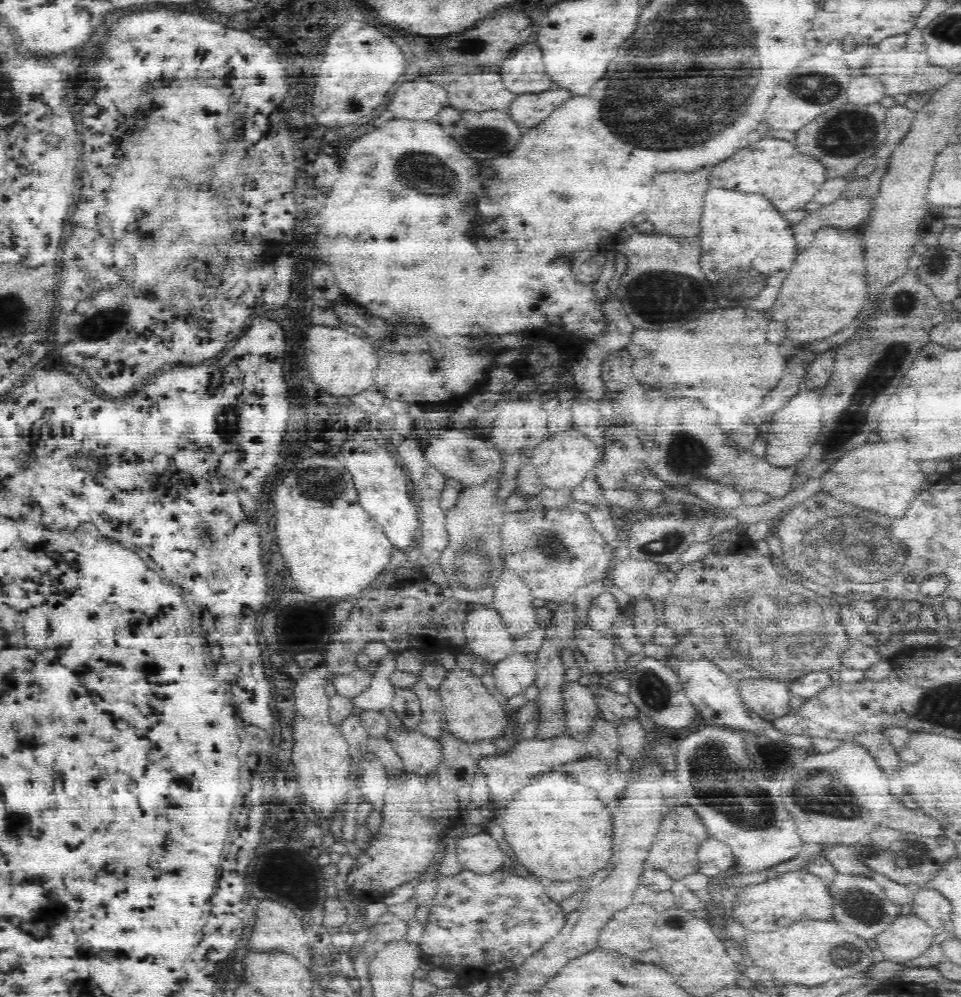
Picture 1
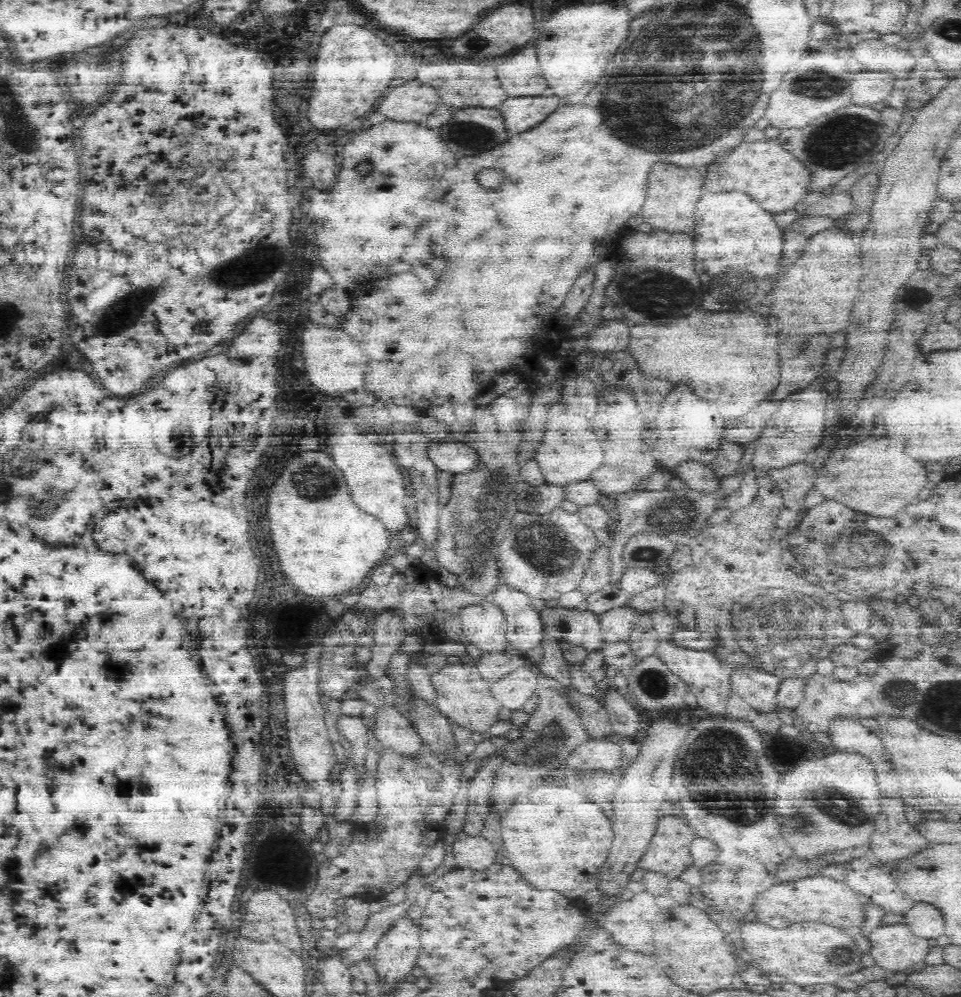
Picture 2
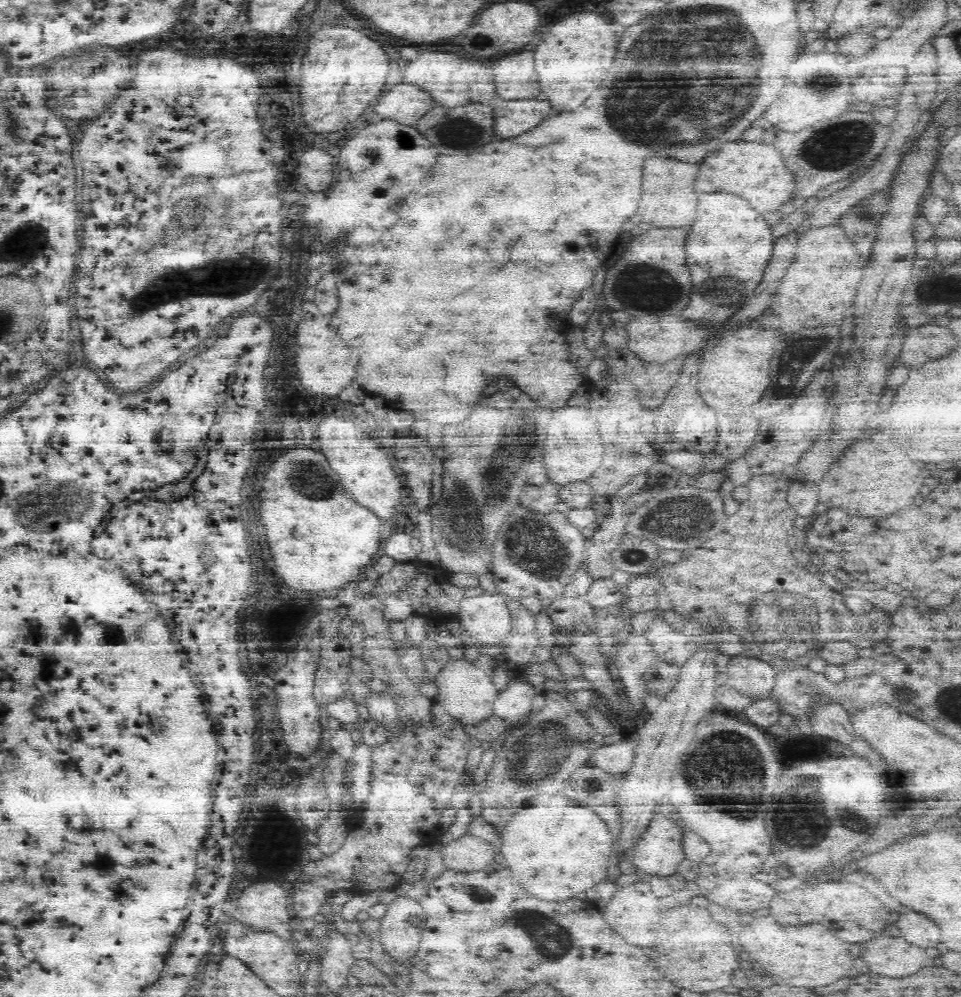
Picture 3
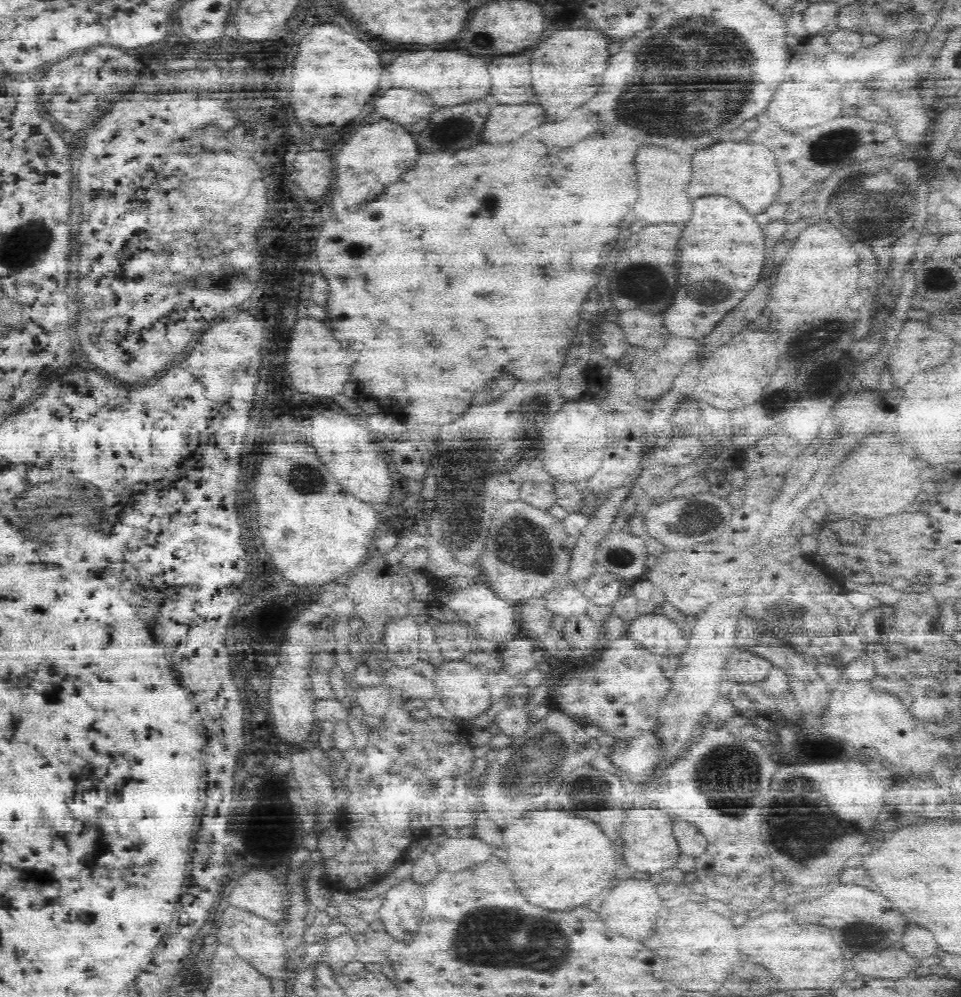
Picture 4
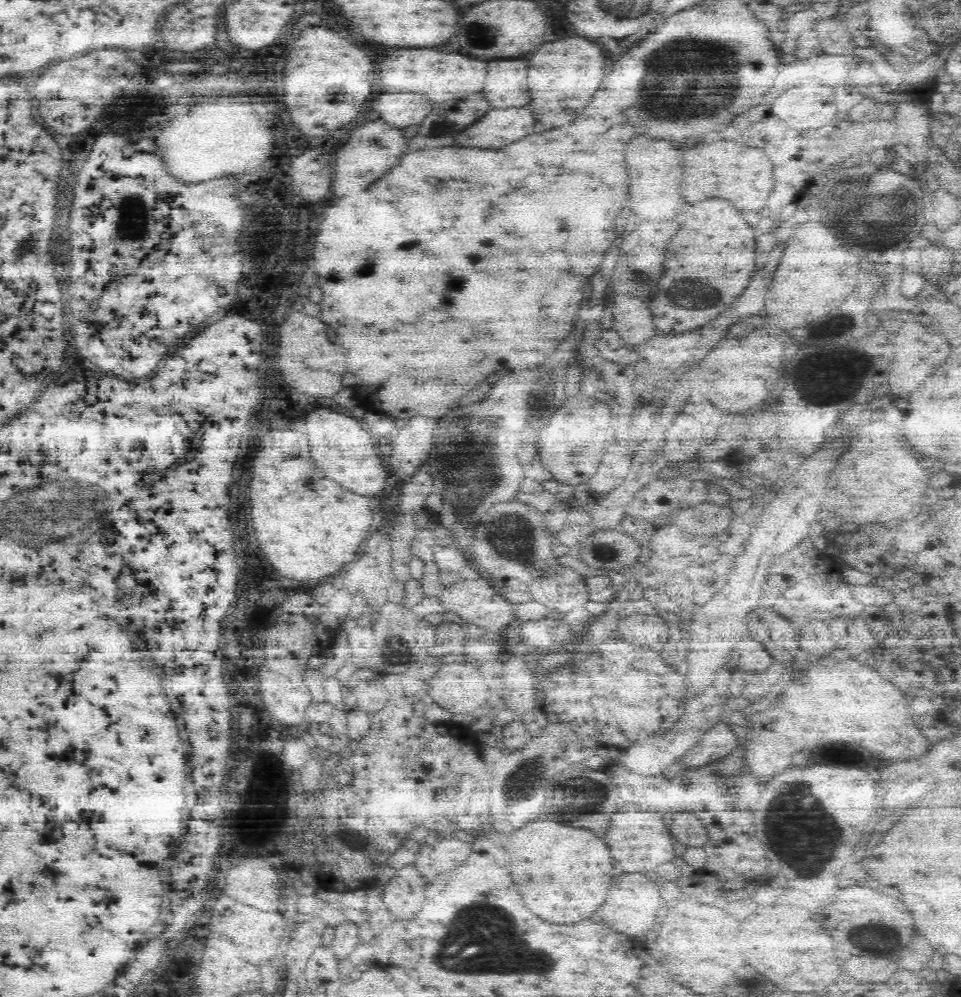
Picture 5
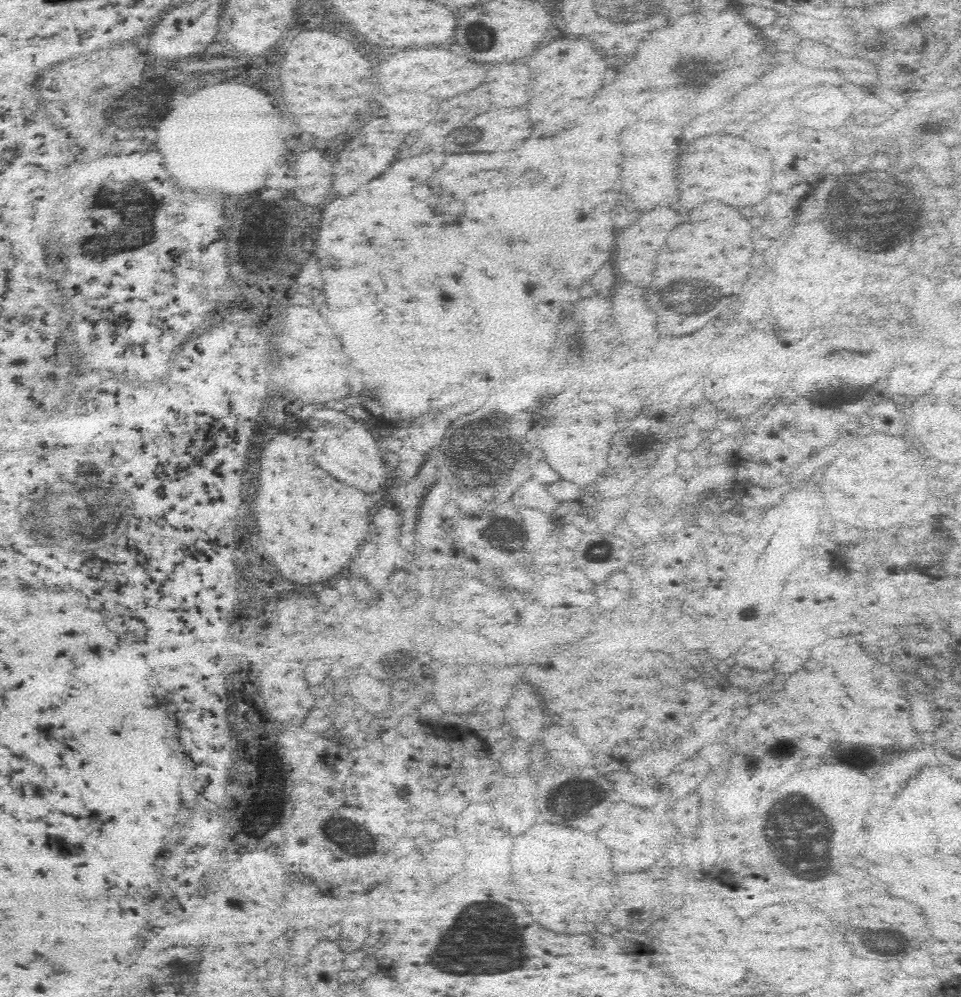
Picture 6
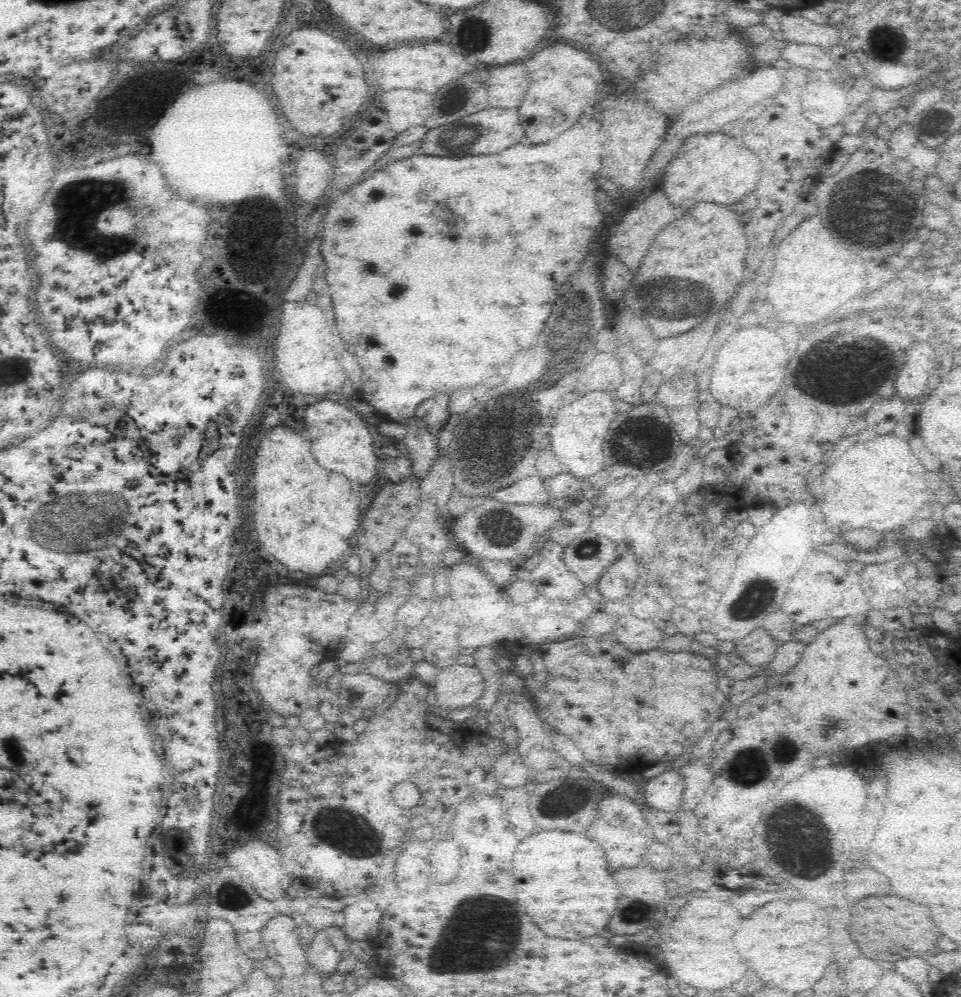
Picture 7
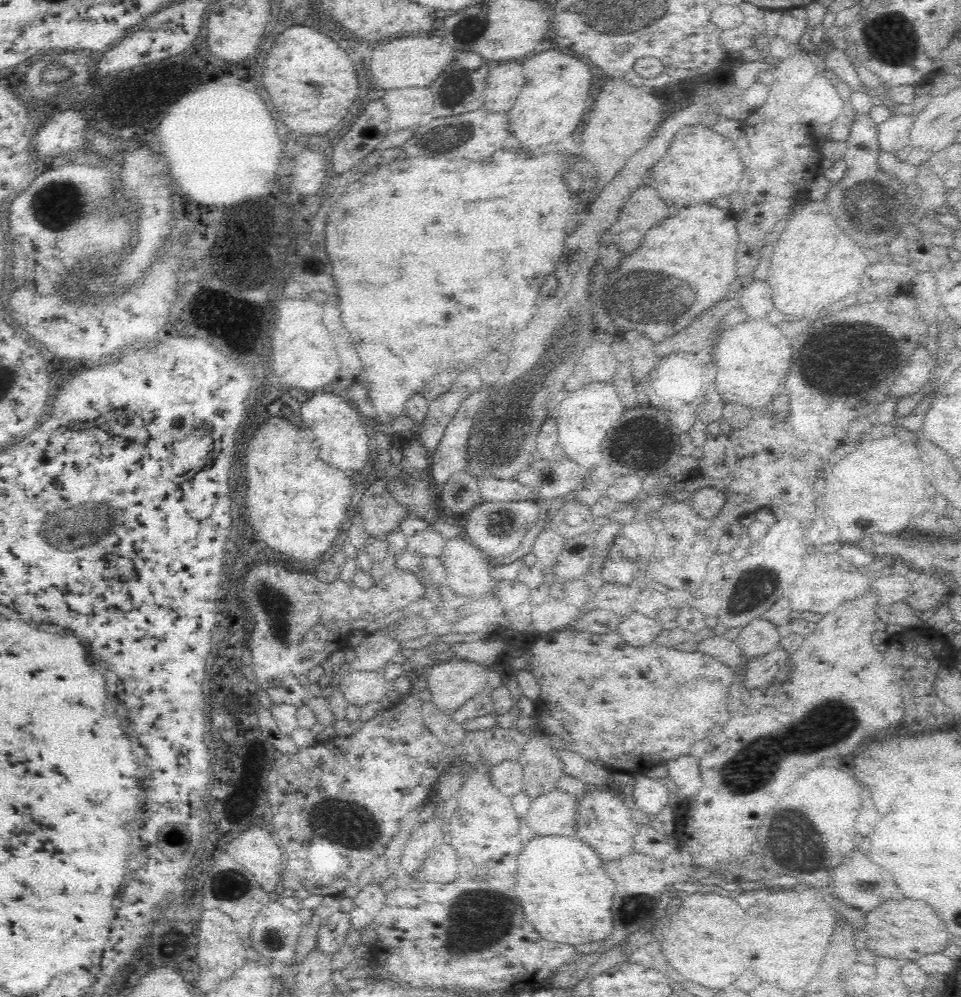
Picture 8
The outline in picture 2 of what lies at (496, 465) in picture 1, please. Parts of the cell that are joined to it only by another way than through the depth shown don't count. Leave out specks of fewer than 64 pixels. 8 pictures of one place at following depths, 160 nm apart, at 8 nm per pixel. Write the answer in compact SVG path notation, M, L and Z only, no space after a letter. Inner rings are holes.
M432 440L427 453L439 471L452 474L468 470L478 462L478 455L472 449L468 449L465 443L458 441Z

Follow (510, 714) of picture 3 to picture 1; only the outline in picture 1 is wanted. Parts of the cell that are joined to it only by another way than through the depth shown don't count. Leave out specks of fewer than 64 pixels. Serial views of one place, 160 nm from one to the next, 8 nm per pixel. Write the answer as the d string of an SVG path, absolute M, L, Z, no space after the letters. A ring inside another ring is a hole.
M513 652L506 659L498 661L493 670L494 688L509 698L520 696L535 684L534 663L524 653Z

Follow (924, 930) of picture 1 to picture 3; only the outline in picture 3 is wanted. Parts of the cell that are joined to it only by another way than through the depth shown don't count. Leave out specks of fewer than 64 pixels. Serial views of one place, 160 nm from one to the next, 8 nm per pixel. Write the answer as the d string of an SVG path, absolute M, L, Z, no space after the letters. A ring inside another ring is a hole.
M878 937L873 941L862 944L860 958L866 963L871 973L888 978L906 978L919 972L920 969L931 965L925 950L912 946L902 937Z

